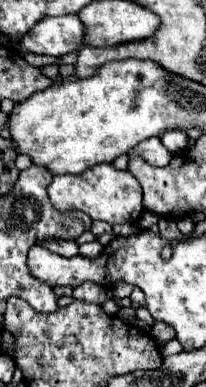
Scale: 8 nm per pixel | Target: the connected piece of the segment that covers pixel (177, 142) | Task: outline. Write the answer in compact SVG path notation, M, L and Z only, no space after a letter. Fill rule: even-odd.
M171 130L171 132L165 132L161 136L161 142L167 146L169 152L173 154L179 154L183 150L187 150L187 134L179 132L179 130Z

